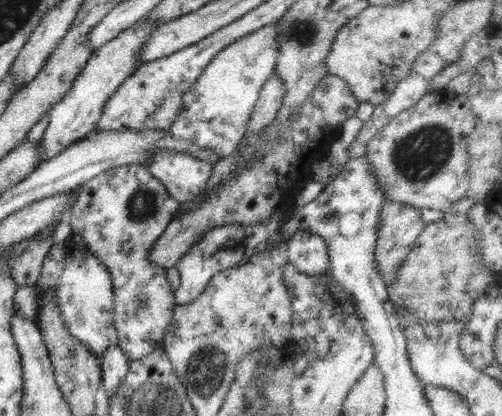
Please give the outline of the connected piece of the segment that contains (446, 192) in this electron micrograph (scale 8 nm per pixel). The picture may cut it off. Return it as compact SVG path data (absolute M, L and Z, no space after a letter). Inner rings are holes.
M441 89L426 94L416 105L405 109L398 117L389 121L389 123L383 127L383 130L369 141L365 152L369 164L373 164L373 174L377 176L377 180L379 180L379 184L381 184L381 190L385 190L385 196L387 196L386 202L405 203L406 205L413 205L416 209L426 208L441 211L444 215L448 215L452 212L453 203L467 197L467 191L469 191L469 175L467 174L467 169L469 169L468 144L475 132L475 125L477 125L476 119L467 94L459 95Z

